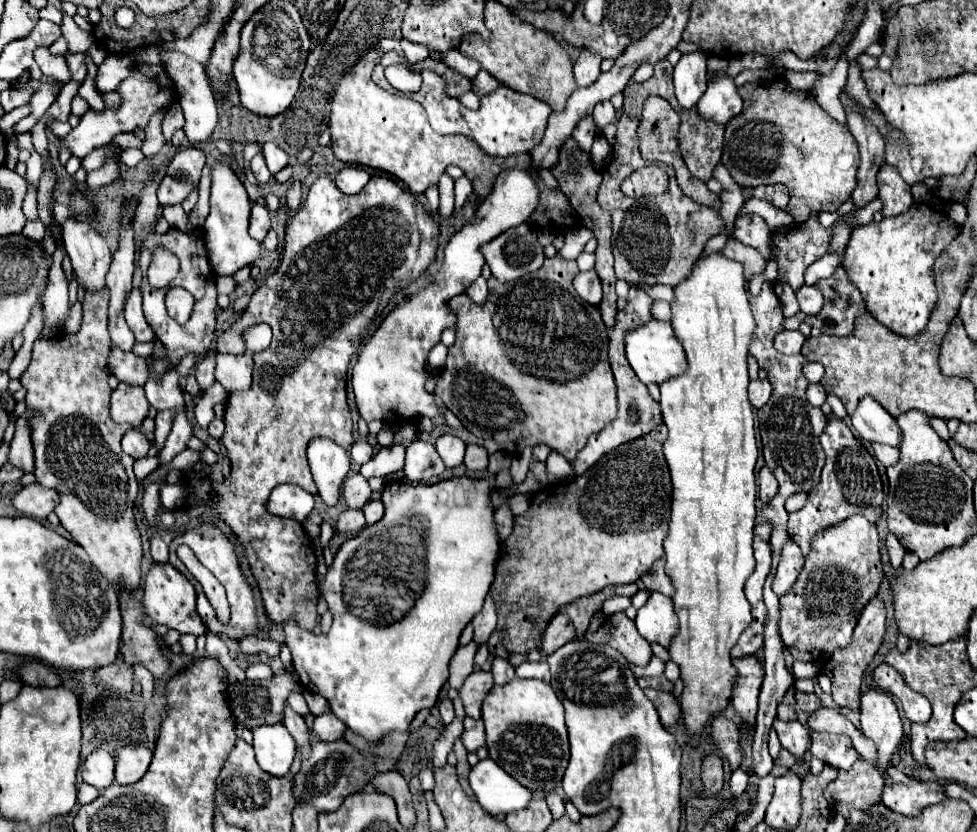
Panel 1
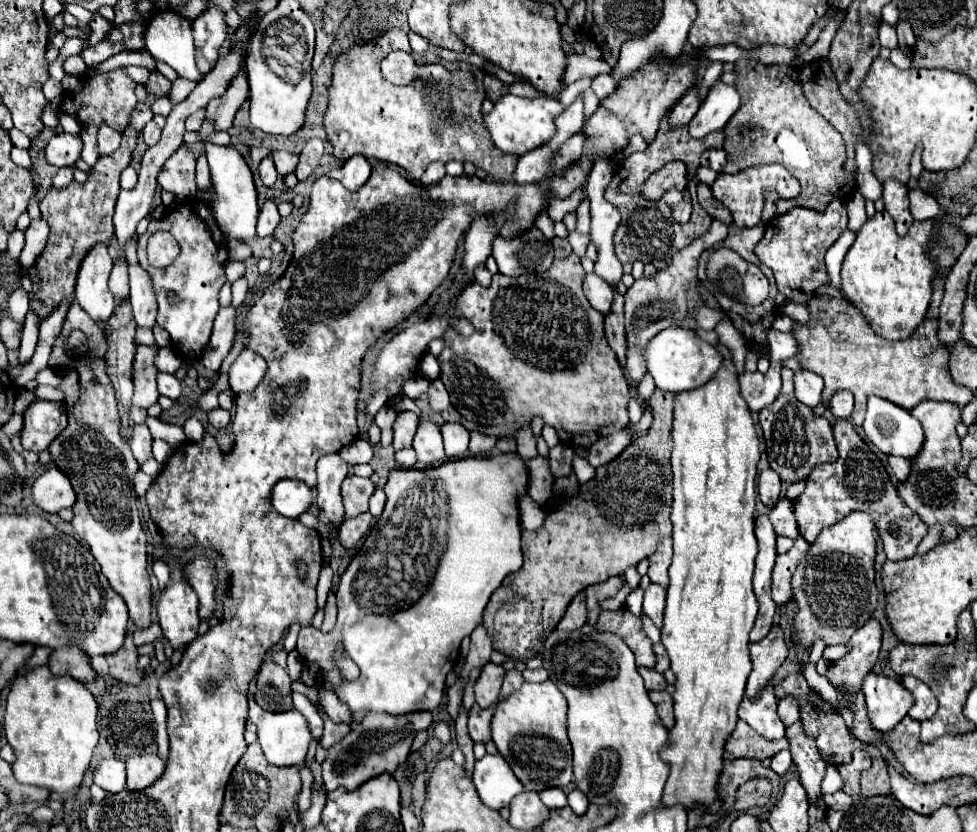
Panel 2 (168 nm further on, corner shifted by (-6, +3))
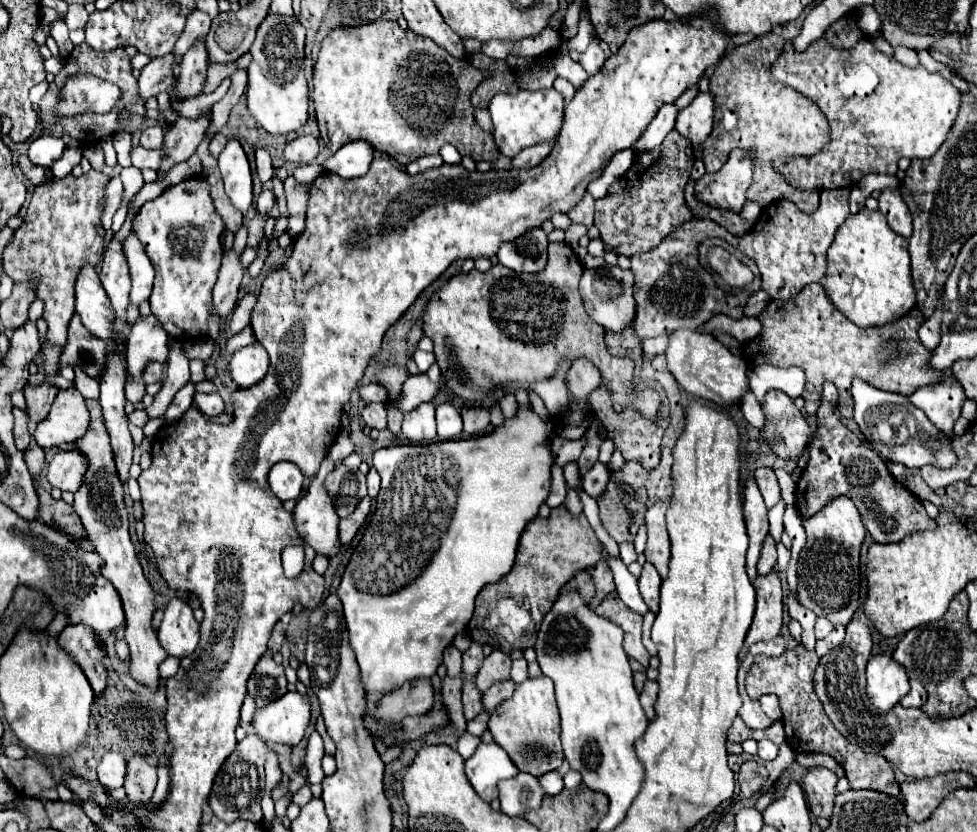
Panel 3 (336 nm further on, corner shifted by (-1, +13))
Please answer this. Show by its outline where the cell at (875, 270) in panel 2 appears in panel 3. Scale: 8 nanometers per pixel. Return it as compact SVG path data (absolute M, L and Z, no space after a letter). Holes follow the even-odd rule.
M860 209L838 227L828 249L828 269L822 283L836 309L862 329L880 327L904 317L916 305L908 239L894 233L880 211Z

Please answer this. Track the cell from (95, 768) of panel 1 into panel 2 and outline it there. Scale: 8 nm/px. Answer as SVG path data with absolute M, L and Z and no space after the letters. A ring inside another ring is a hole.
M105 759L97 765L93 781L109 793L119 793L125 789L125 763L119 759Z

